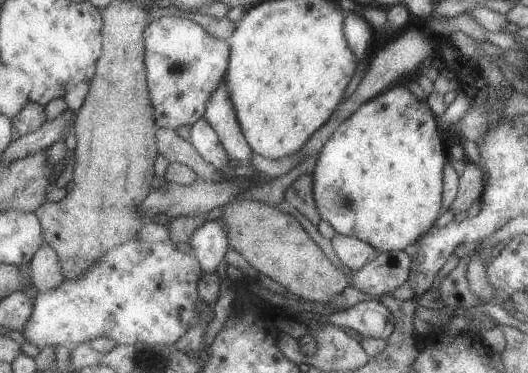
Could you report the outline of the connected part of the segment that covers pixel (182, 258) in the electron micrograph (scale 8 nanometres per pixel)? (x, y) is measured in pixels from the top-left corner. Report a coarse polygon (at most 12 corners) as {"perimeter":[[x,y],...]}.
{"perimeter":[[174,242],[122,244],[39,292],[23,338],[182,339],[203,266]]}

